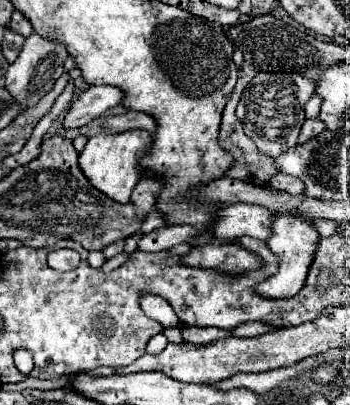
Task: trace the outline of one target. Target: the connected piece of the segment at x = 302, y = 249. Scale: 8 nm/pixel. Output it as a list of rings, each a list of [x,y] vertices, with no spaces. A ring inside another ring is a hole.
[[[279,215],[279,217],[275,217],[273,235],[267,241],[267,245],[281,259],[279,273],[273,275],[271,279],[263,281],[257,287],[257,293],[263,295],[263,297],[271,297],[271,299],[285,299],[285,297],[297,295],[303,289],[303,283],[307,279],[307,271],[313,263],[317,243],[319,243],[319,233],[309,219],[301,219],[299,215]]]

